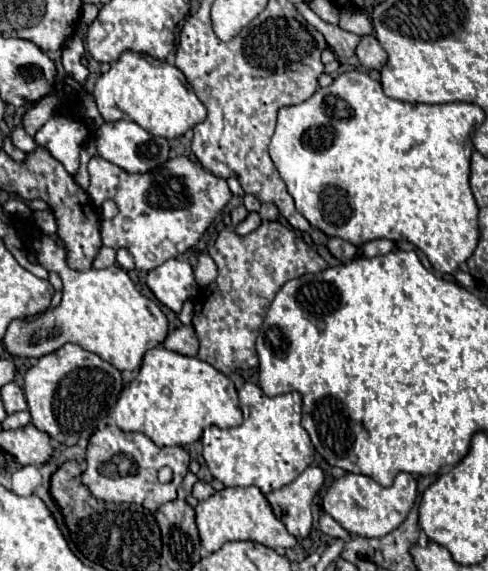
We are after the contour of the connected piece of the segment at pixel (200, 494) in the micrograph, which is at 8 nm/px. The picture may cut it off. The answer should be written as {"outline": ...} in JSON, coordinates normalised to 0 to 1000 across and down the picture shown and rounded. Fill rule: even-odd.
{"outline":[[[406,841],[402,848],[398,848],[398,855],[393,855],[393,869],[402,872],[402,876],[422,876],[426,869],[434,869],[443,858],[426,848],[426,844],[414,844],[414,841]]]}

